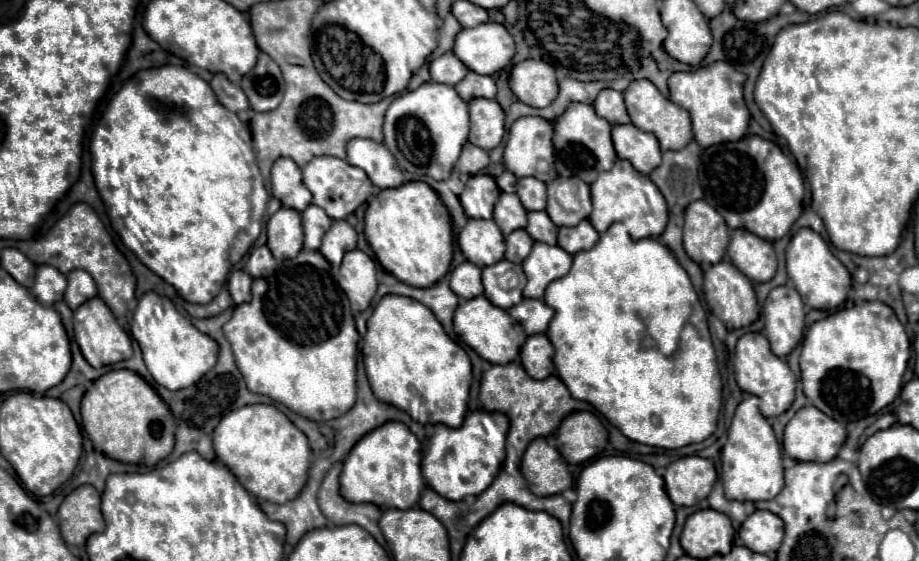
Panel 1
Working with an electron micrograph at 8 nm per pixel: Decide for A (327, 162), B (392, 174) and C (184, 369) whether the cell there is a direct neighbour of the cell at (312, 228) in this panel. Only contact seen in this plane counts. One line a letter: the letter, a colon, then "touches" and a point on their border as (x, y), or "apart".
A: touches (323, 210)
B: apart
C: apart

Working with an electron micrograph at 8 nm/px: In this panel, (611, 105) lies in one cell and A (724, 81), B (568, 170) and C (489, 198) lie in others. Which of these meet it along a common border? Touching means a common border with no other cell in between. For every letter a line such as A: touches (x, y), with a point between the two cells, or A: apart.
A: apart
B: touches (601, 116)
C: apart

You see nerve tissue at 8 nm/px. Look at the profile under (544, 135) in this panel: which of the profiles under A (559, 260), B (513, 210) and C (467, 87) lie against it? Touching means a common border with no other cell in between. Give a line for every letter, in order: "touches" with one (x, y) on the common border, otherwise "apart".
A: apart
B: apart
C: apart

